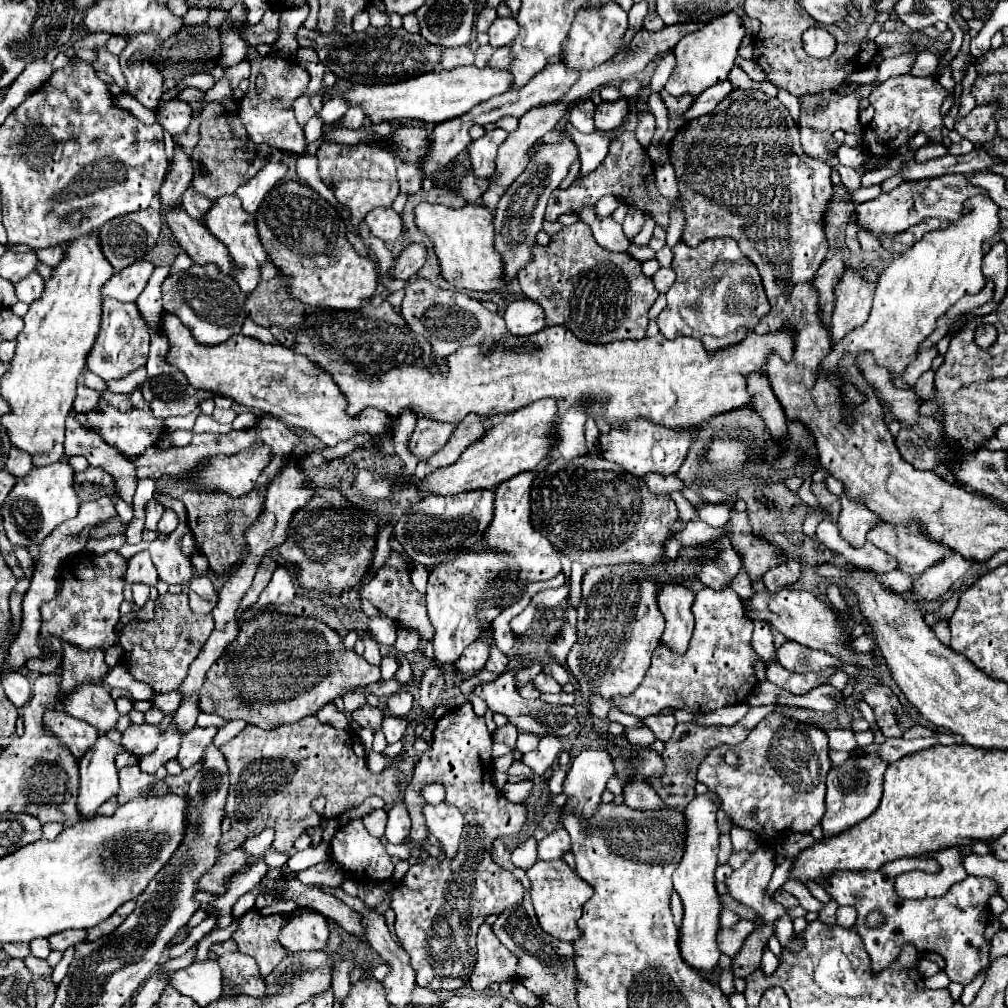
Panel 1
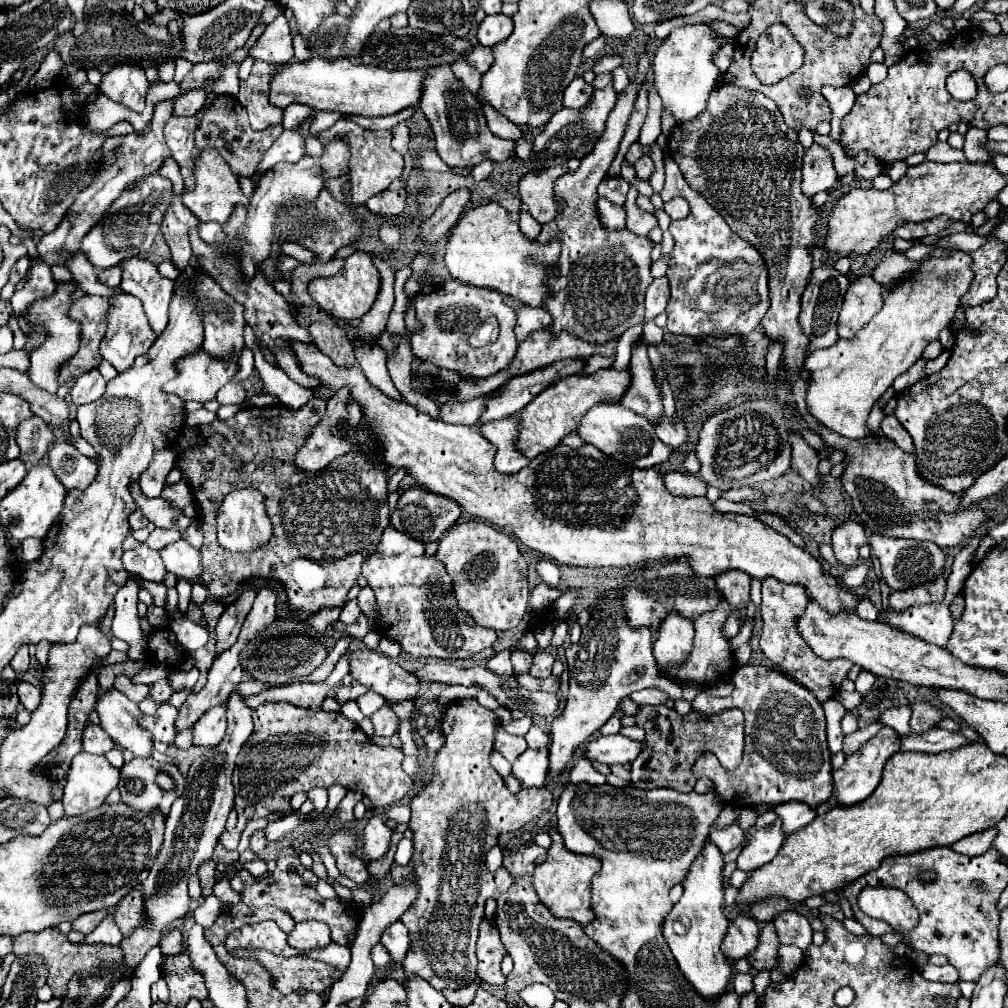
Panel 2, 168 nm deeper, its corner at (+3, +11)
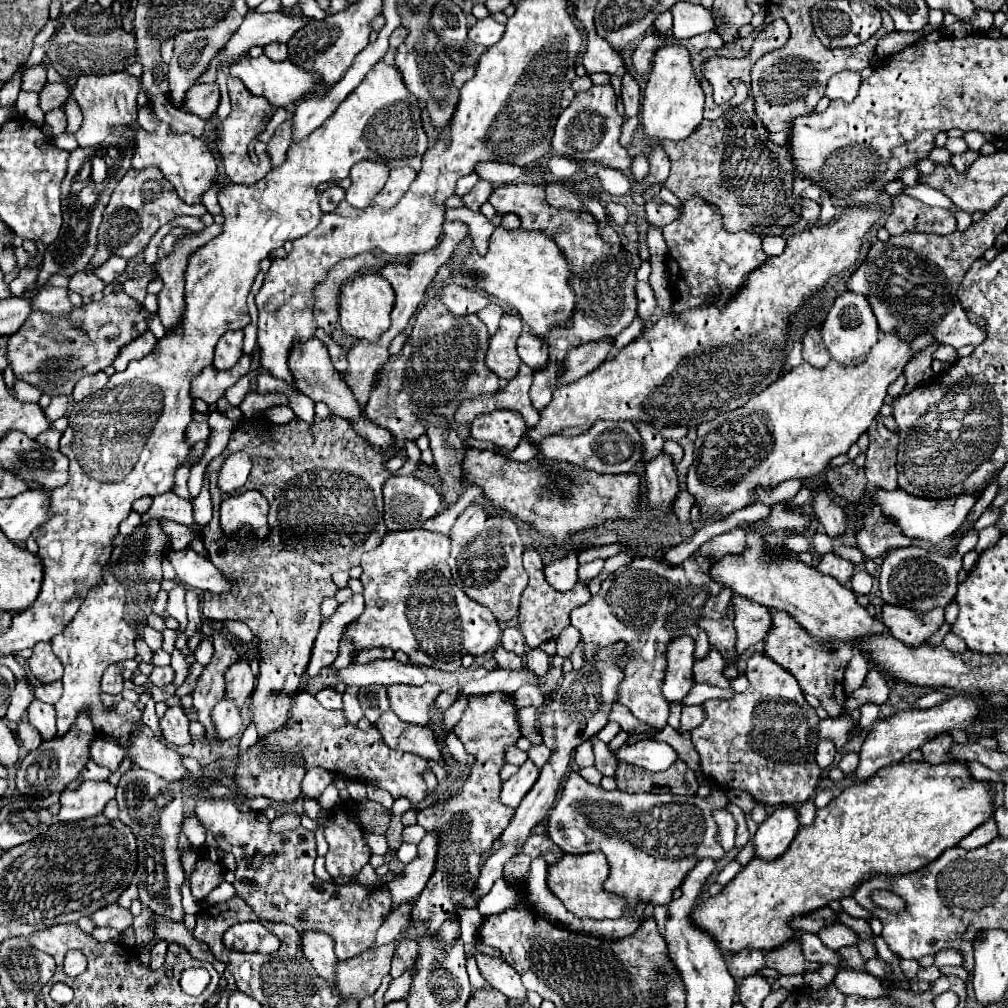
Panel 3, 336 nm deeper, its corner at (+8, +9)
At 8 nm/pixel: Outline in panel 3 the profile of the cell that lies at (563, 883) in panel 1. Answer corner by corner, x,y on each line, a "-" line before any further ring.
602,852
592,854
564,854
554,866
548,866
548,888
562,900
568,912
572,912
578,918
594,918
594,920
606,920
606,918
620,918
624,900
616,898
602,890
604,880
608,878
608,862

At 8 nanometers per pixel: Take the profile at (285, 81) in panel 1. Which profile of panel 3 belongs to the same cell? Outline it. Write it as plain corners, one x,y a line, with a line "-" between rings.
228,78
228,94
230,94
230,102
232,102
232,112
230,116
218,124
220,134
216,138
216,148
224,158
224,170
226,176
232,182
242,182
242,184
252,184
256,180
260,180
262,176
266,176
266,172
270,170
270,166
256,166
250,156
244,156
244,152
248,150
248,144
266,130
266,124
270,122
274,110
270,106
270,102
256,98
254,94
250,94
246,90
246,86
242,86
242,82
238,82
238,78

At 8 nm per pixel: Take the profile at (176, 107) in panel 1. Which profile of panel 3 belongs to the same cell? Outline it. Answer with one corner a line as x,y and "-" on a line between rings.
198,84
186,92
184,108
186,108
186,112
196,114
206,120
216,112
218,102
220,102
218,84

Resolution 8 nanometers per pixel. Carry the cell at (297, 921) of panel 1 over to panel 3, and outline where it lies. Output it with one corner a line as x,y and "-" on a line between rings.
310,930
302,932
302,954
304,958
314,966
318,976
332,982
334,968
338,964
338,958
334,954
334,940
328,934

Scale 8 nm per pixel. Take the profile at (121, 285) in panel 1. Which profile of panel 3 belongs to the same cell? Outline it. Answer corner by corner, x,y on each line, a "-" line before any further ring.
78,272
78,274
72,276
68,288
78,292
82,298
92,298
94,294
102,294
104,286
106,284
96,274
92,274
92,272
90,274
88,272

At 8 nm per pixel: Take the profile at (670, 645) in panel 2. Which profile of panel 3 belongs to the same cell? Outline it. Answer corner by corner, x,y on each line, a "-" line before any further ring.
680,636
668,642
666,670
662,678
662,694
668,702
680,702
694,686
692,652
694,652
694,638
690,636

